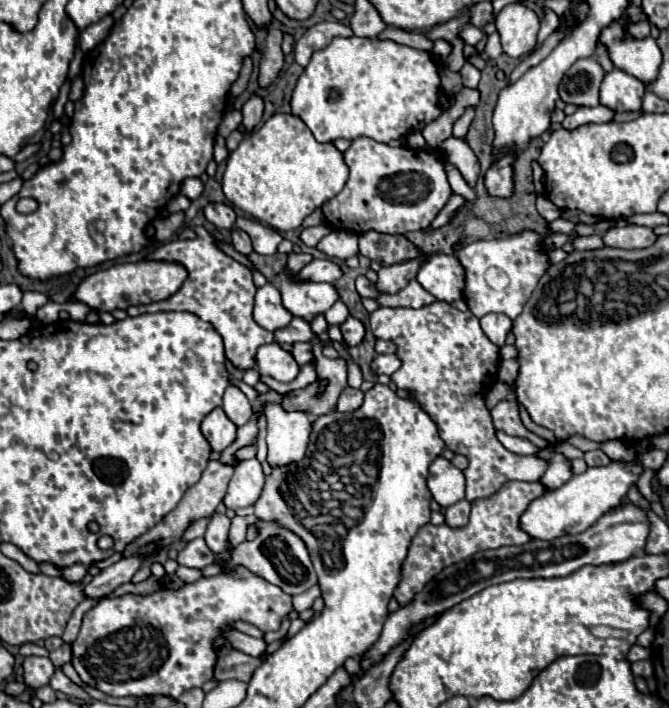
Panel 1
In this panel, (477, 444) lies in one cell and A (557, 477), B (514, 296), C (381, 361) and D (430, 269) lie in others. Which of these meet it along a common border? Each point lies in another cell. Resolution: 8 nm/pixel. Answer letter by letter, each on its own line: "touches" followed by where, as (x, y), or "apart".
A: touches (547, 465)
B: touches (473, 315)
C: touches (400, 362)
D: touches (445, 301)

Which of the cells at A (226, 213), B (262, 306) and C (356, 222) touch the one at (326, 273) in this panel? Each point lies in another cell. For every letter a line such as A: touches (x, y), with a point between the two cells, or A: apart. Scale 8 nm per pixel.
A: apart
B: apart
C: apart

